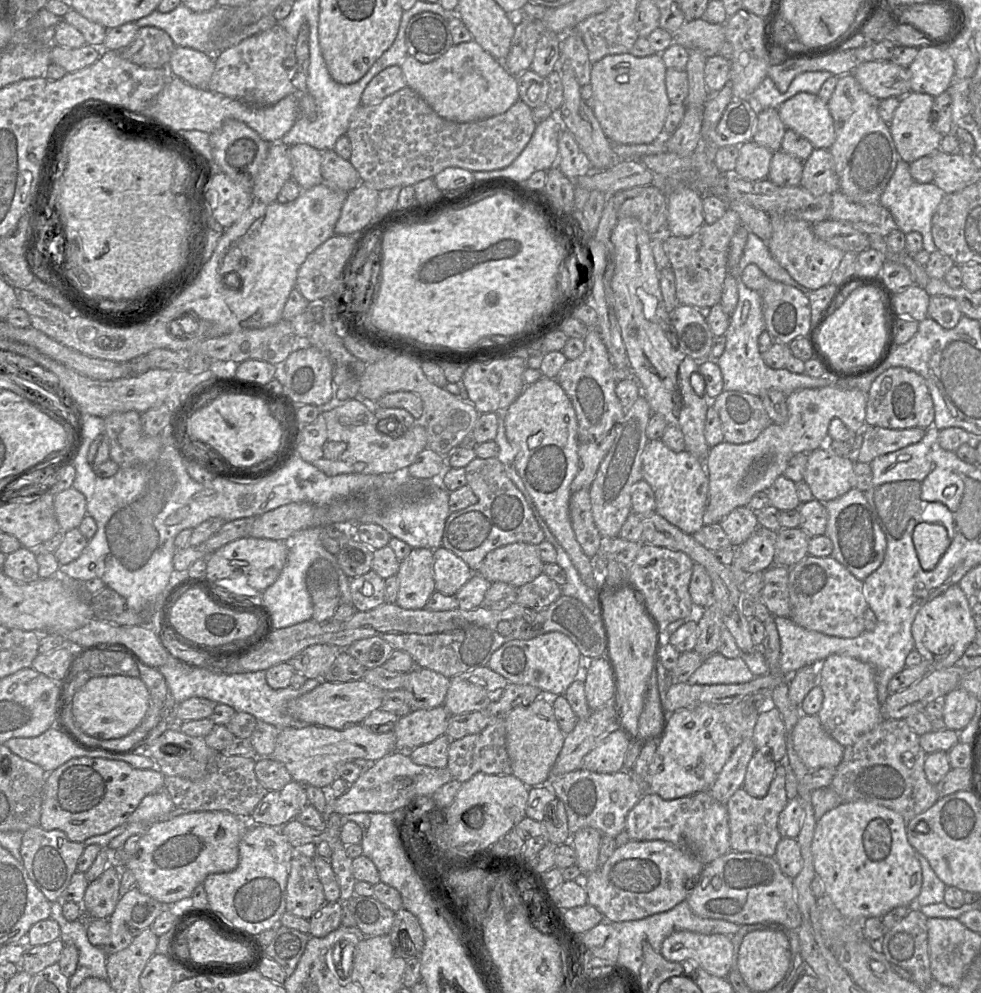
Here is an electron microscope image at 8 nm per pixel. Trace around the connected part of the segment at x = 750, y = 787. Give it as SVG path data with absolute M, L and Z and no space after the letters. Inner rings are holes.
M756 750L747 766L743 783L745 791L755 798L766 796L774 779L777 765L772 758Z

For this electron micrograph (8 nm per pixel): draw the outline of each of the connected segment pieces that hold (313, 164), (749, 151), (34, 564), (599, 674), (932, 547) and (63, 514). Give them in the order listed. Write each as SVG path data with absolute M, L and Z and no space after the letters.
M307 144L289 147L292 179L302 190L308 190L324 182L321 174L322 152Z
M753 140L739 146L734 175L750 180L767 179L773 152Z
M22 546L8 554L2 571L18 582L31 583L38 580L40 577L36 550Z
M604 656L587 661L582 674L586 700L591 711L610 703L612 681L608 663Z
M922 522L915 526L913 543L920 566L933 570L950 545L947 529L941 524Z
M73 487L54 495L54 510L61 531L79 528L87 515L85 496Z

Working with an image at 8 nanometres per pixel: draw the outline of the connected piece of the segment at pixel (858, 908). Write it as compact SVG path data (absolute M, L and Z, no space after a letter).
M866 801L843 802L817 821L811 847L814 870L822 880L825 894L848 920L882 918L896 907L914 906L922 886L922 870L916 851L908 842L906 824L899 813Z

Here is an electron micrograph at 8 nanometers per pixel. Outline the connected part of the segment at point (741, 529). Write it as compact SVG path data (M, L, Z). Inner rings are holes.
M749 506L734 509L720 525L734 548L746 542L759 527L757 514Z

